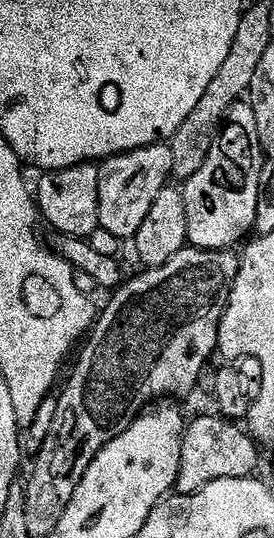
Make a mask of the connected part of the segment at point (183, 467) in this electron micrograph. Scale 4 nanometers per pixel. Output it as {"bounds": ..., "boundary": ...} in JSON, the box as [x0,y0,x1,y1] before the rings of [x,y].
{"bounds":[175,414,258,494],"boundary":[[[205,414],[188,423],[179,460],[179,476],[175,487],[176,493],[194,494],[215,480],[232,478],[251,478],[257,471],[258,443],[253,435],[240,430],[236,421],[228,421],[221,416]]]}

